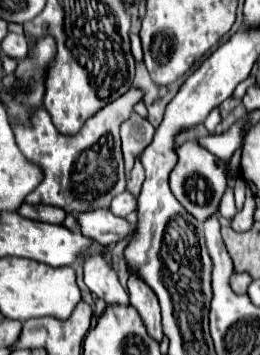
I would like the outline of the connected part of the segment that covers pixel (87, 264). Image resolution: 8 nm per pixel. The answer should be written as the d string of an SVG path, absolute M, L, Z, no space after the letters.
M90 254L82 258L82 270L84 270L84 282L100 296L106 304L128 304L128 294L120 286L116 272L106 264L106 260L100 254Z

